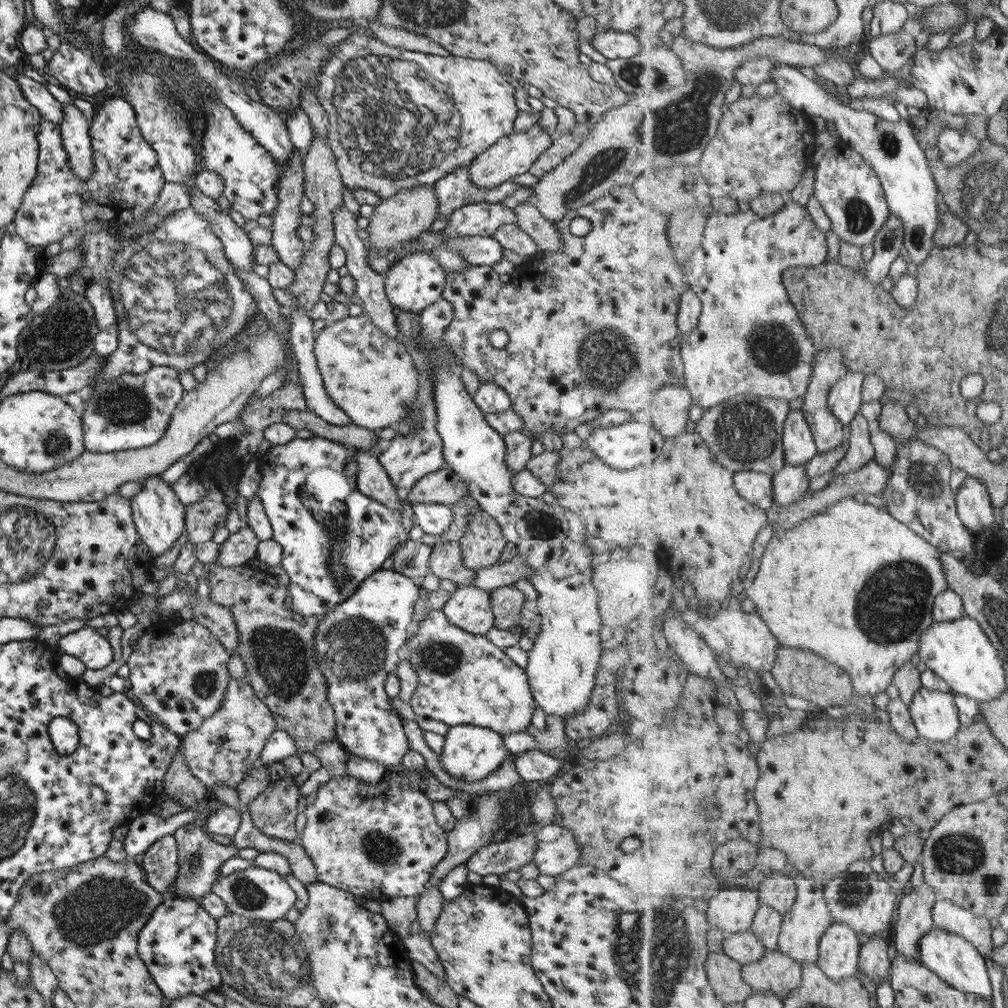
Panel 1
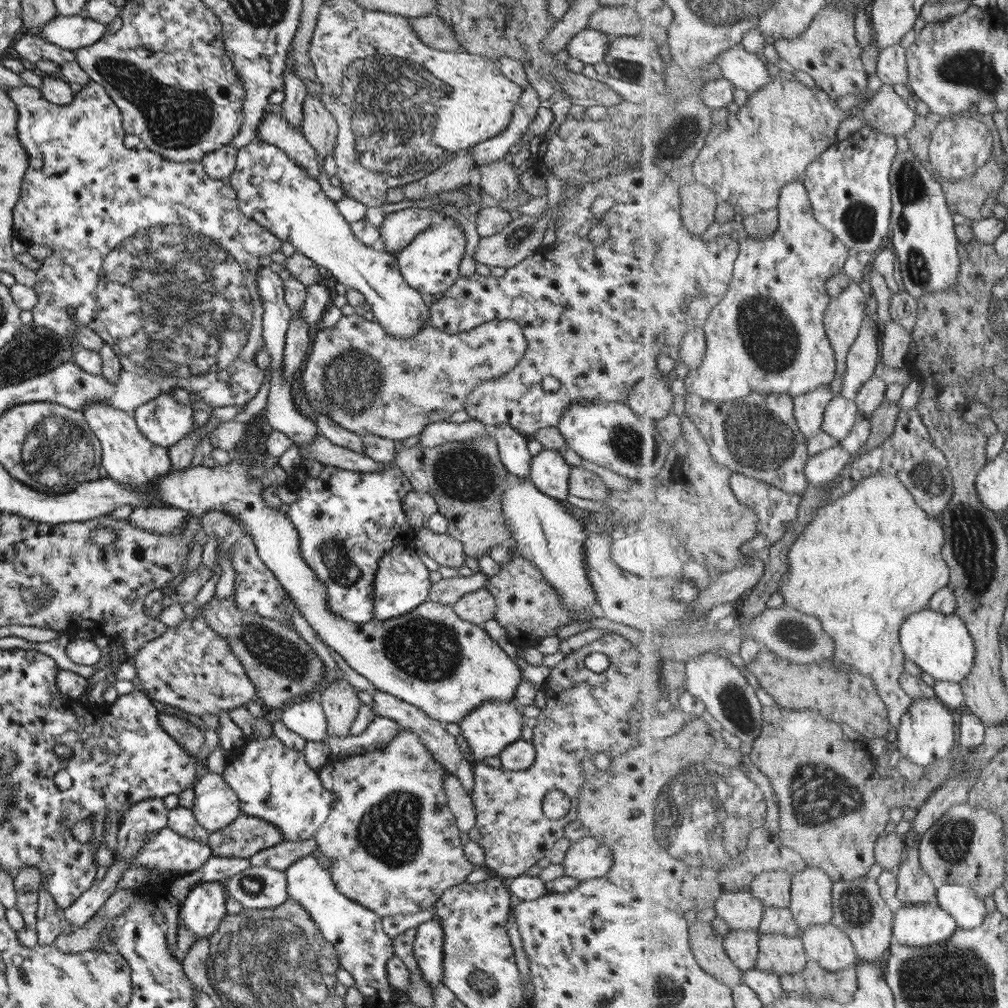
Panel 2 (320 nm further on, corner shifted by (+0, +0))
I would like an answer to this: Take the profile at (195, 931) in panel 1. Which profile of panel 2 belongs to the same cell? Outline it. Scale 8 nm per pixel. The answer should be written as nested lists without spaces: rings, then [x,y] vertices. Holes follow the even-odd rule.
[[[223,882],[200,883],[179,903],[178,923],[189,928],[195,939],[209,938],[226,914],[224,891]]]

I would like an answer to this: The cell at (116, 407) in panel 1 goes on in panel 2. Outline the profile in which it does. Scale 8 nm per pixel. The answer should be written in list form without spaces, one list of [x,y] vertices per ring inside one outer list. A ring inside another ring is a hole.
[[[169,391],[135,408],[129,415],[148,442],[160,447],[175,444],[194,426],[192,410],[177,403]]]

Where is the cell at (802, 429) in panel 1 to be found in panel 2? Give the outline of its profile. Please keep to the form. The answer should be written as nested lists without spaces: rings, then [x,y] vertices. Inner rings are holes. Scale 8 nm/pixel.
[[[829,385],[818,386],[794,399],[794,416],[807,438],[817,431],[821,432],[824,415],[832,400],[833,390]]]

